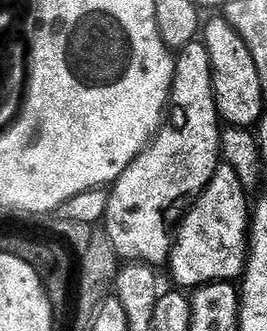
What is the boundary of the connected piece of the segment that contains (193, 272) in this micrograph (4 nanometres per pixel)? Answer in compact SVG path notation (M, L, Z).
M226 163L216 169L214 178L203 192L195 197L192 209L183 213L184 221L174 232L170 265L172 280L177 289L195 290L204 284L236 282L248 267L250 251L249 189L242 186L238 174Z

